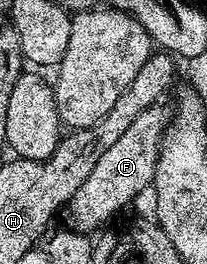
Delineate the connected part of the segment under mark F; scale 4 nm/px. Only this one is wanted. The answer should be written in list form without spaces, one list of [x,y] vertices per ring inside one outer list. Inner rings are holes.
[[[155,104],[140,112],[128,129],[120,135],[120,140],[96,160],[96,168],[92,168],[92,176],[80,184],[80,188],[72,196],[66,213],[70,220],[69,225],[82,233],[97,231],[100,224],[104,223],[117,210],[122,210],[142,189],[149,187],[154,181],[158,151],[162,145],[162,135],[168,125],[168,110],[162,104]]]

